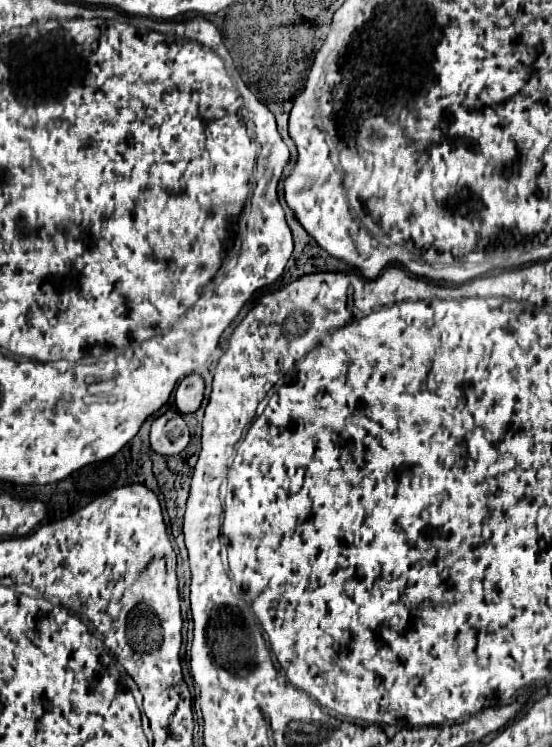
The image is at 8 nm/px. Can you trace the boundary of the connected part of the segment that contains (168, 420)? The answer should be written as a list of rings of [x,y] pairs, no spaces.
[[[169,409],[151,425],[151,449],[161,455],[179,455],[189,443],[189,429],[183,417]]]

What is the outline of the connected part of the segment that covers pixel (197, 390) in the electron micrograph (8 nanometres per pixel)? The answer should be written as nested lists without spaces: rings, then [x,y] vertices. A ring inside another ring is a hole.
[[[187,375],[175,391],[175,405],[181,413],[195,413],[205,397],[205,381],[201,375]]]

